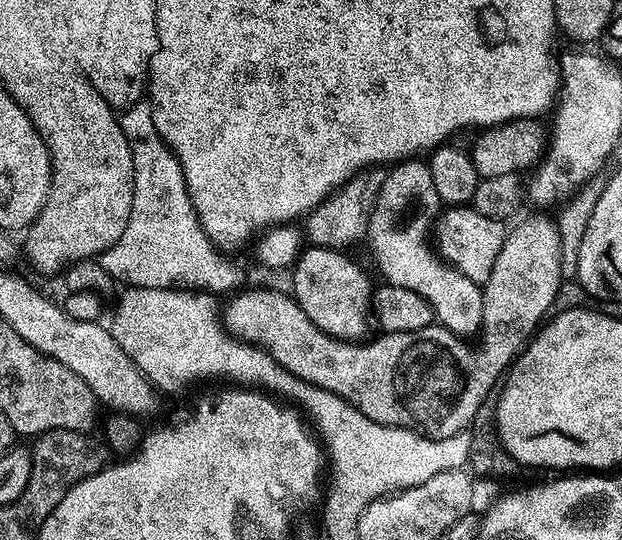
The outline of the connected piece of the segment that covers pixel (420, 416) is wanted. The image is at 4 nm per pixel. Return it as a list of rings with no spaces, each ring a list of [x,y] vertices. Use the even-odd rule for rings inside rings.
[[[533,216],[506,235],[503,250],[499,250],[499,258],[495,258],[491,278],[487,278],[483,285],[483,322],[479,333],[481,341],[477,348],[472,348],[469,345],[471,343],[436,322],[423,330],[387,332],[378,335],[378,340],[370,339],[368,342],[337,340],[331,334],[319,330],[319,326],[315,326],[315,322],[303,314],[292,295],[285,293],[284,296],[269,288],[253,288],[250,292],[239,293],[229,306],[226,305],[223,325],[232,336],[259,345],[293,376],[342,396],[367,418],[392,428],[411,428],[422,436],[438,440],[451,438],[451,434],[459,434],[470,427],[468,424],[484,406],[485,398],[493,386],[495,388],[498,385],[527,341],[550,315],[549,307],[557,300],[561,279],[561,239],[556,223],[550,217],[548,220],[545,216]]]

